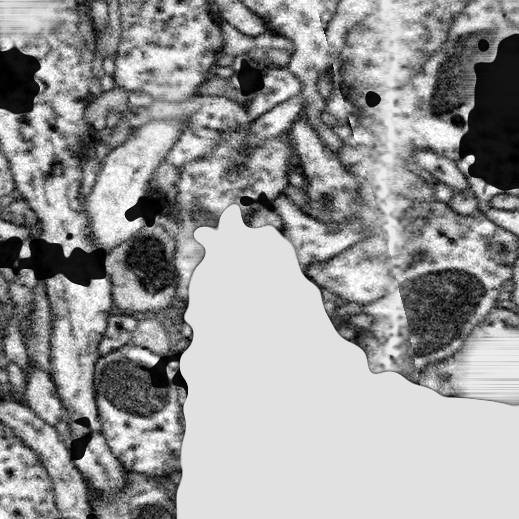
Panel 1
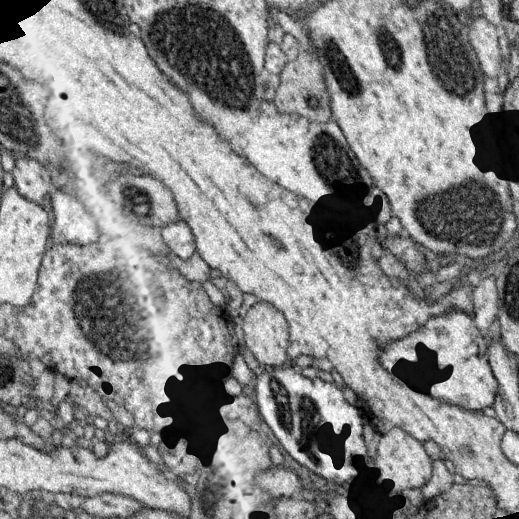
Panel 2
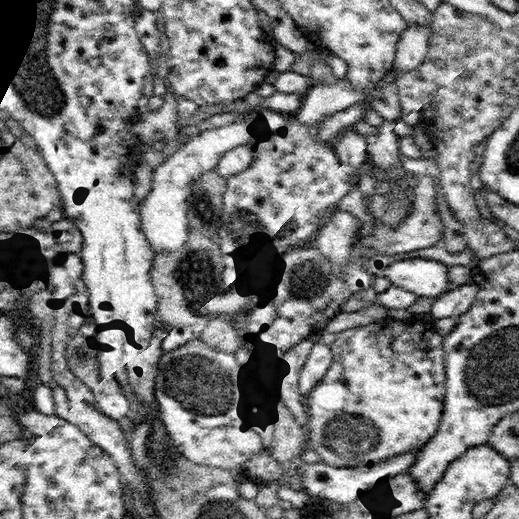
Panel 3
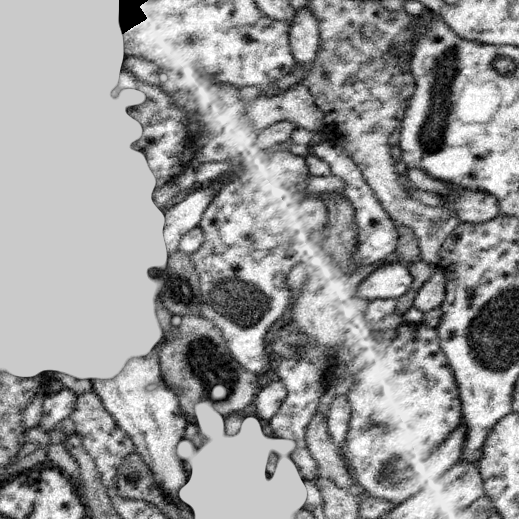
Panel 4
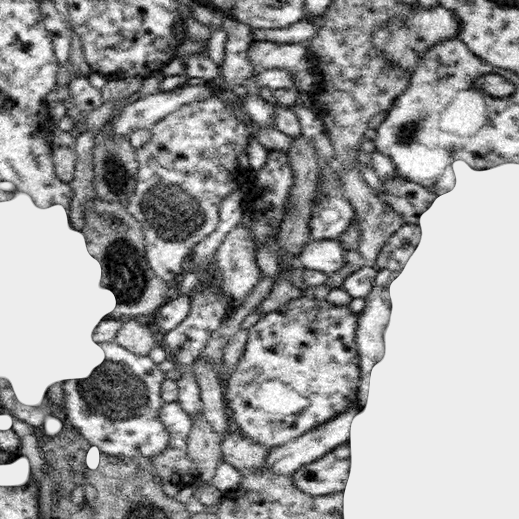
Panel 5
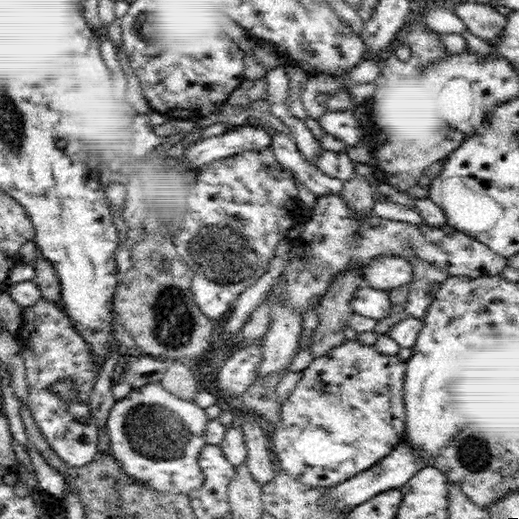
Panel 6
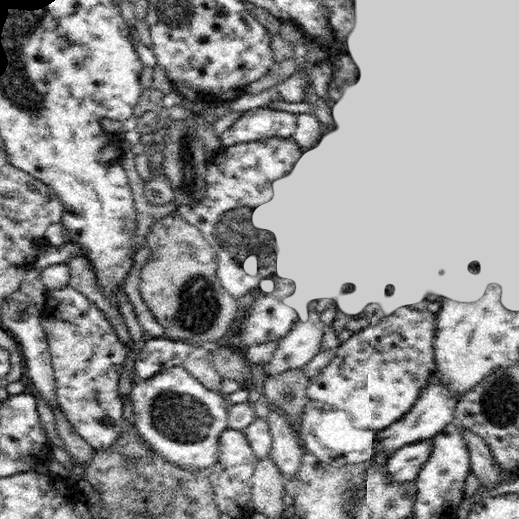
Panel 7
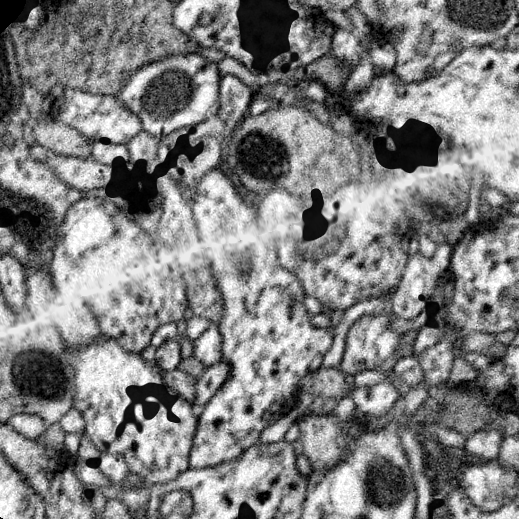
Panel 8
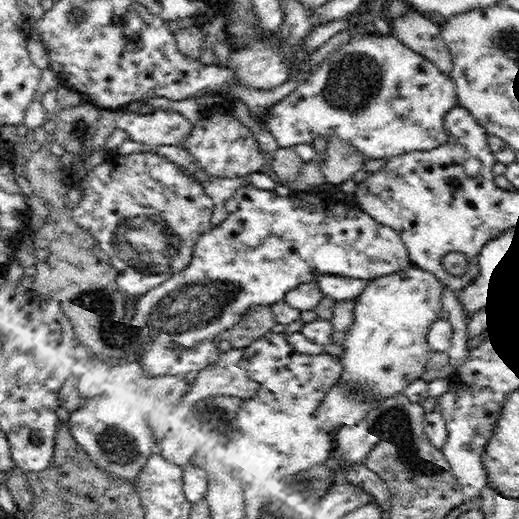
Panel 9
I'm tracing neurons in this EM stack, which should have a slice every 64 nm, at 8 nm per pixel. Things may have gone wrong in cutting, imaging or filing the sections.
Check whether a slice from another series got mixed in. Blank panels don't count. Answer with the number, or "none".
2

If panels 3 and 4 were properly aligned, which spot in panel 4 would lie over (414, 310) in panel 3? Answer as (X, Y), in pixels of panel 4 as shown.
(396, 317)

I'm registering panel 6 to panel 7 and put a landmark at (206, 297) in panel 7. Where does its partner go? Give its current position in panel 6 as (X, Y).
(181, 312)

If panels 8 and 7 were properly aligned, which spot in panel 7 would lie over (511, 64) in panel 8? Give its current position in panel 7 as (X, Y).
(9, 118)

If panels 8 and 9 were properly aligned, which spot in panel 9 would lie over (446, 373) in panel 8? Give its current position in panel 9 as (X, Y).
(228, 69)

